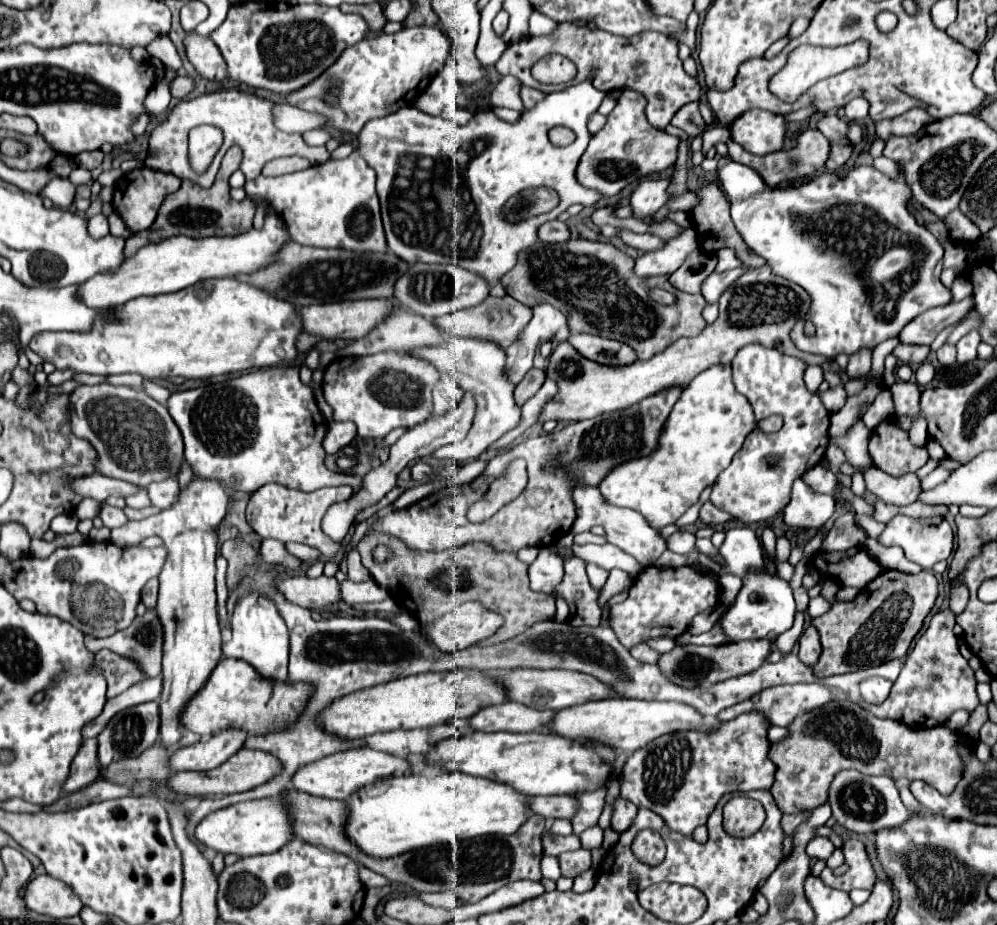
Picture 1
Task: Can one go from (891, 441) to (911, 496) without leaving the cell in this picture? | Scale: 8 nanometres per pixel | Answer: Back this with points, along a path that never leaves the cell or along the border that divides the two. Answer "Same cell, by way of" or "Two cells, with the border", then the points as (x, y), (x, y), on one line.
Two cells, with the border (874, 465), (895, 478), (908, 473), (915, 473)

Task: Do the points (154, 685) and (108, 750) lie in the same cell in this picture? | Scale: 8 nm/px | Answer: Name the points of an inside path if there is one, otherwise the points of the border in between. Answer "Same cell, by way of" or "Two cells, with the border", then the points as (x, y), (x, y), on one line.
Two cells, with the border (96, 738), (102, 733), (106, 728), (107, 722), (110, 722), (117, 712), (137, 704), (159, 700)

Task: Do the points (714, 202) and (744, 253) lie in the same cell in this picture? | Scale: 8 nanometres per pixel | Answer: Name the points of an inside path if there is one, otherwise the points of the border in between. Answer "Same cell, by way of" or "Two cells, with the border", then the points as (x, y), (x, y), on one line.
Same cell, by way of (717, 231)

